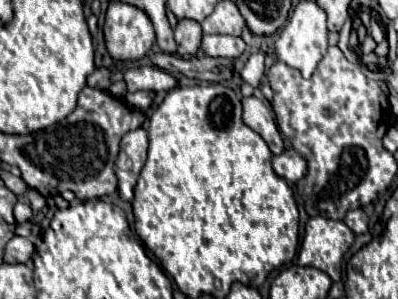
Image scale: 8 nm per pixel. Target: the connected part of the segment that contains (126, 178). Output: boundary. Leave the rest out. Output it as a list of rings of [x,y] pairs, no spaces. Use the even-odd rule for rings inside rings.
[[[144,129],[130,131],[122,137],[120,155],[114,167],[118,177],[118,193],[122,201],[130,203],[134,199],[134,187],[146,161],[146,149],[148,149],[148,137]]]

